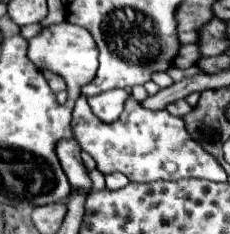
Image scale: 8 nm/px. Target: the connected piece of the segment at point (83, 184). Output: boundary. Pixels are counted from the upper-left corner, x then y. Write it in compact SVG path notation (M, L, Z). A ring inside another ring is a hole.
M62 140L58 142L58 148L56 148L56 154L60 158L60 164L72 184L72 190L84 190L84 192L90 192L92 188L92 180L88 176L88 170L80 158L80 146L76 140Z

